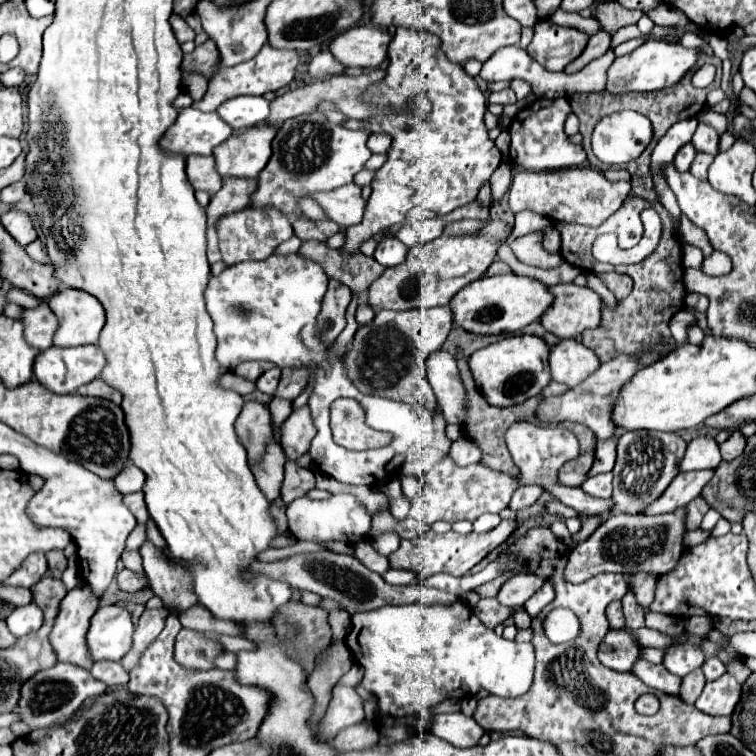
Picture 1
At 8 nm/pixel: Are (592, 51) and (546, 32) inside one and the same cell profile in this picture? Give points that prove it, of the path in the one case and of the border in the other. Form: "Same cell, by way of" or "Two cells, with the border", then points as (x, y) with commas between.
Two cells, with the border (565, 70), (567, 65), (571, 64), (571, 61), (574, 61), (583, 53), (590, 36)

